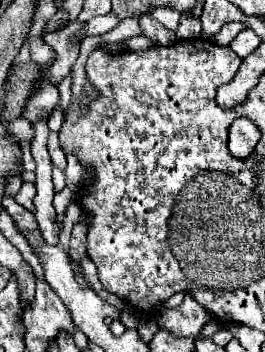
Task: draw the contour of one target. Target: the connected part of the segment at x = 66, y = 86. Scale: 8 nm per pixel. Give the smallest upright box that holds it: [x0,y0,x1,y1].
[58,75,72,116]

